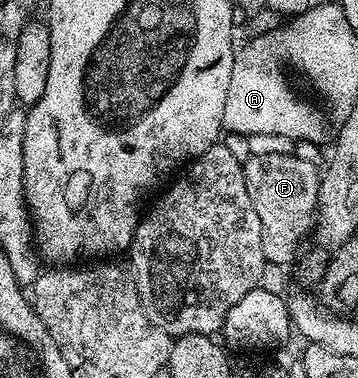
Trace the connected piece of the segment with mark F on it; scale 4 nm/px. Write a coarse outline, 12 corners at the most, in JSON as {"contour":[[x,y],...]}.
{"contour":[[300,153],[243,163],[266,264],[310,238],[321,171]]}

